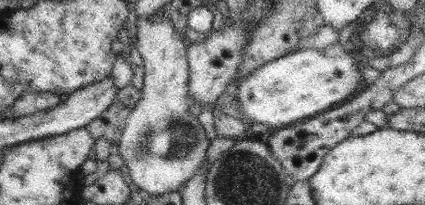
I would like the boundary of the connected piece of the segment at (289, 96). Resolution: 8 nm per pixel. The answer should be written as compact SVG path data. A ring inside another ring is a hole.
M338 41L325 49L302 49L291 51L284 56L278 57L259 69L253 70L244 77L236 87L234 93L239 102L239 112L245 119L251 120L253 124L267 125L267 128L276 131L297 124L307 118L313 118L318 114L342 105L349 98L358 93L358 85L363 80L361 72L357 69L361 66L352 55L349 55Z

